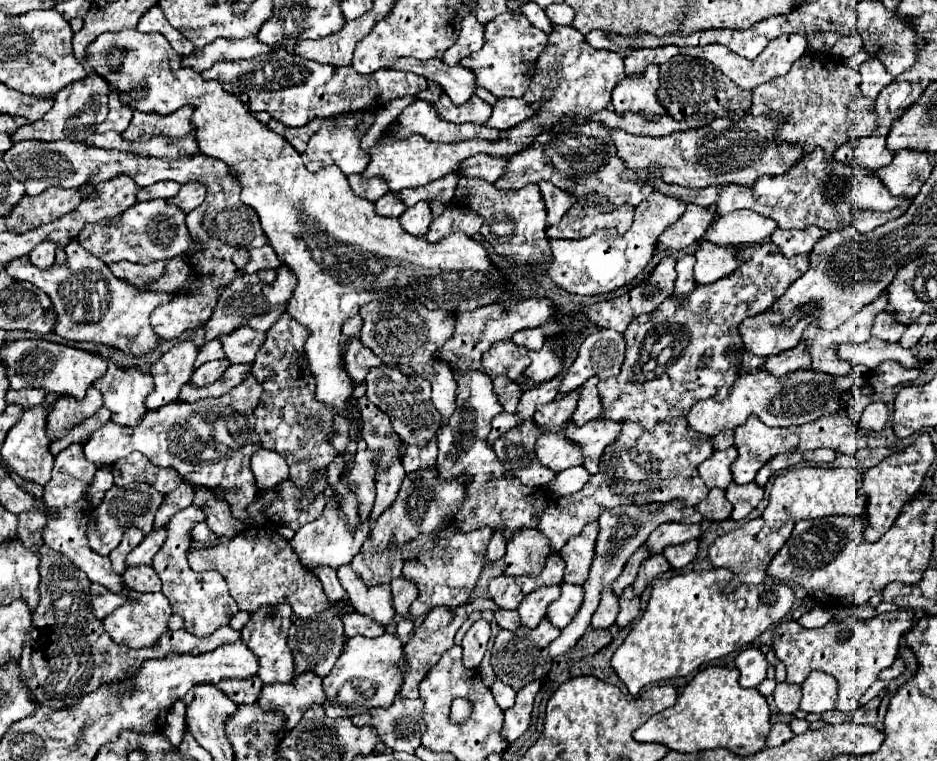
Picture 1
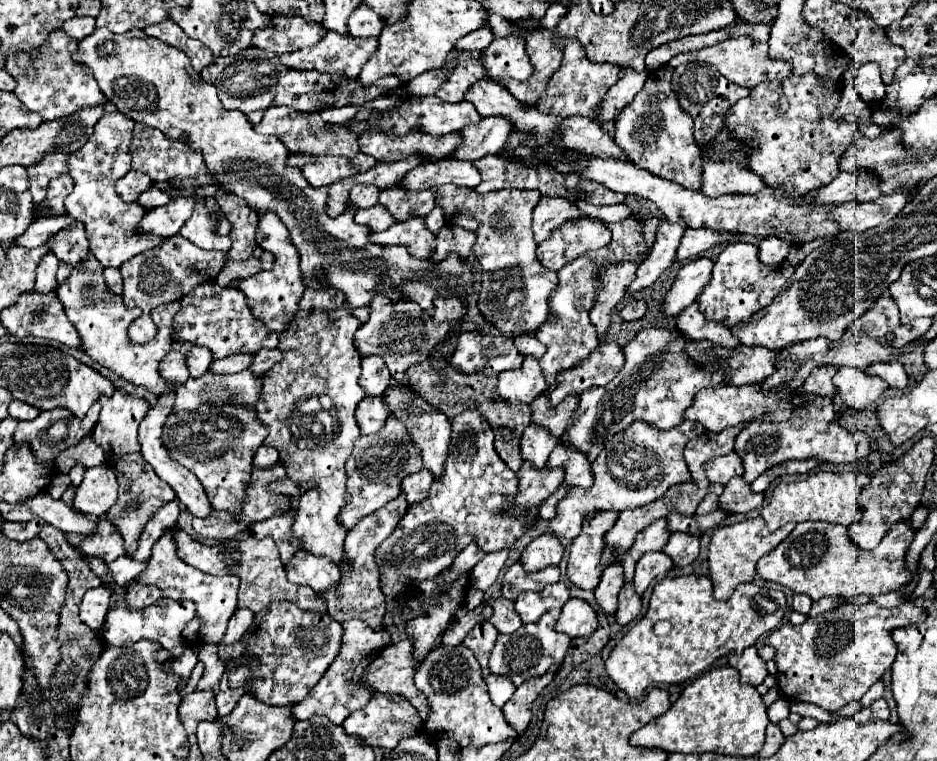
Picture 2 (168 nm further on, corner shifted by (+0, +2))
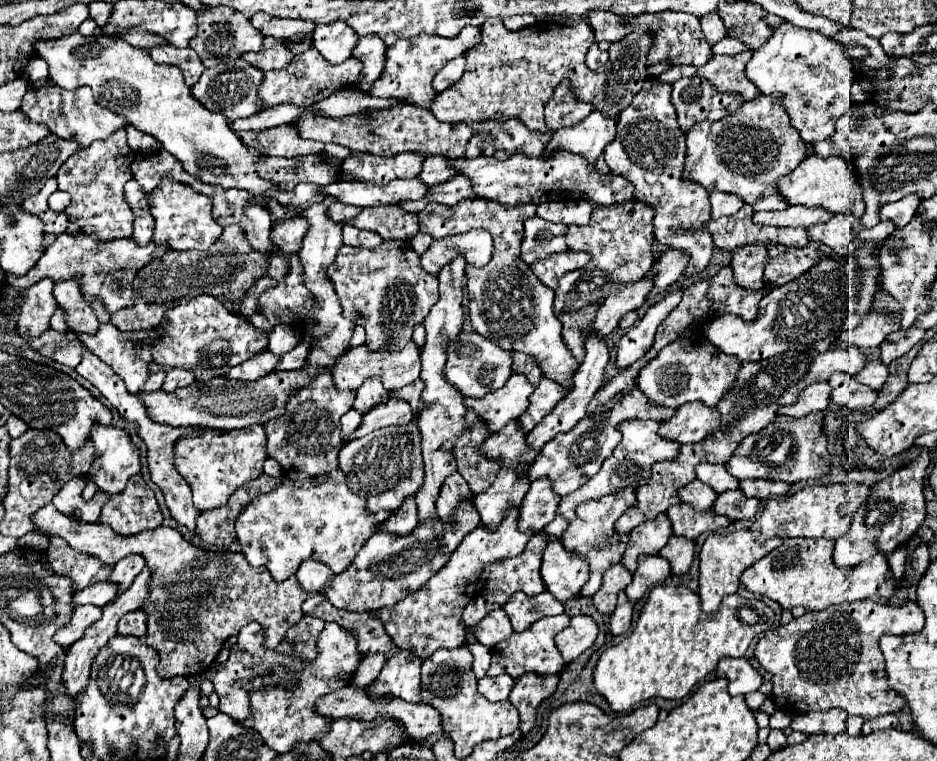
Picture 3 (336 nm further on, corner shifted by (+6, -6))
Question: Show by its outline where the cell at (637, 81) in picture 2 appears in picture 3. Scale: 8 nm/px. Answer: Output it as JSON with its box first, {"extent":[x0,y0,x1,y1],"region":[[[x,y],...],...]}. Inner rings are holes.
{"extent":[542,111,616,169],"region":[[[592,111],[578,125],[558,129],[548,141],[542,157],[550,157],[558,151],[568,151],[582,155],[586,159],[588,169],[594,169],[604,147],[614,139],[614,133],[616,133],[616,121],[608,119],[604,113]]]}

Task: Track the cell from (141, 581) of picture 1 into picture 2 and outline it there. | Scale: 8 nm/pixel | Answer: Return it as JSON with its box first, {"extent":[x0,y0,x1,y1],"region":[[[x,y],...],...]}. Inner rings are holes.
{"extent":[126,581,162,609],"region":[[[134,581],[128,585],[126,597],[128,597],[128,607],[142,609],[156,603],[162,597],[162,591],[156,585],[144,585],[144,583]]]}

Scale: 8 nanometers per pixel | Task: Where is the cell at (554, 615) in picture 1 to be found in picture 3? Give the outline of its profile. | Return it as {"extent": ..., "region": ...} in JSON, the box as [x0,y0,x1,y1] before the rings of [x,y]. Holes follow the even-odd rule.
{"extent":[556,615,598,663],"region":[[[578,615],[578,617],[572,617],[572,623],[562,633],[558,633],[556,645],[564,661],[570,663],[588,647],[592,647],[592,643],[596,641],[596,635],[598,635],[598,627],[594,619],[588,615]]]}

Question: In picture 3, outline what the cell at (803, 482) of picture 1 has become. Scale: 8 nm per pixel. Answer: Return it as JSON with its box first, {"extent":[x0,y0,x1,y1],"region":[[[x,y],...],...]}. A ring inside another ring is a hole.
{"extent":[752,483,870,543],"region":[[[836,483],[836,485],[810,485],[794,493],[792,497],[784,499],[770,499],[766,501],[762,513],[752,523],[752,529],[760,533],[758,541],[764,543],[770,537],[826,537],[826,539],[840,539],[848,533],[850,521],[854,511],[862,505],[868,497],[870,487],[860,483]]]}

